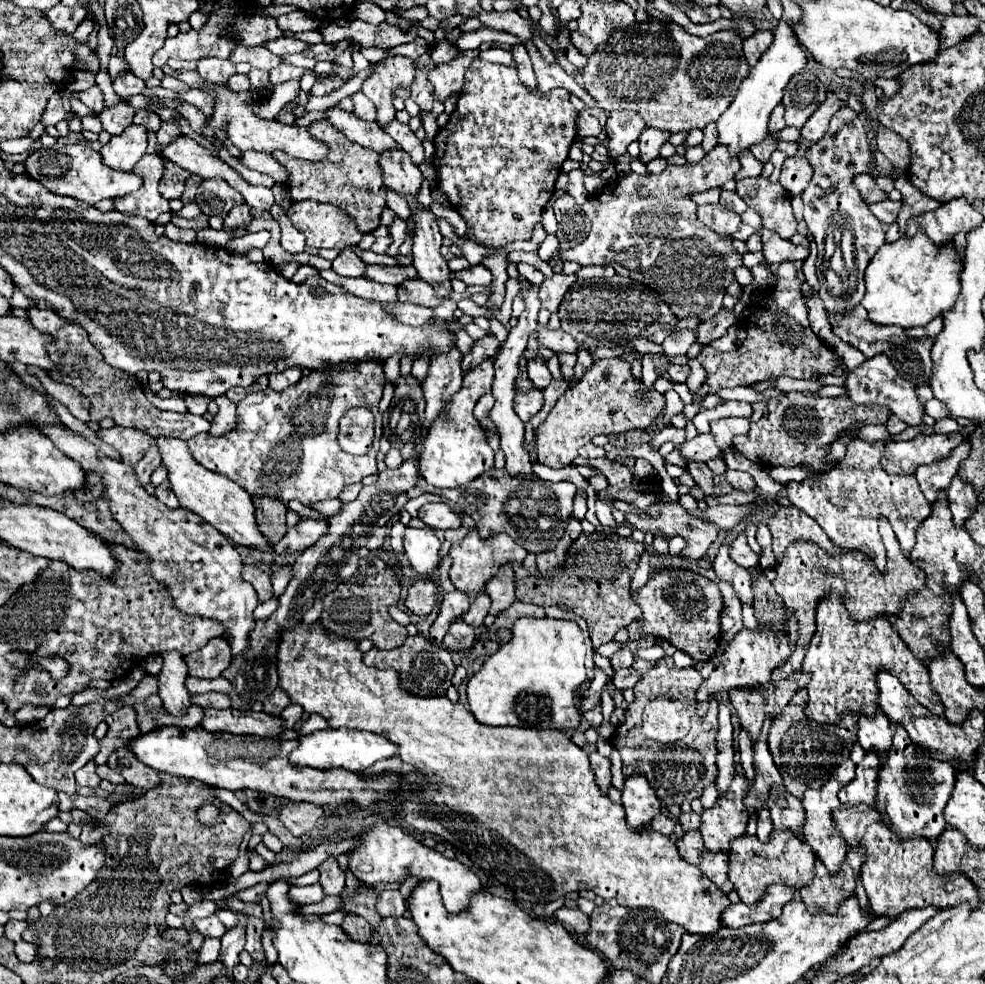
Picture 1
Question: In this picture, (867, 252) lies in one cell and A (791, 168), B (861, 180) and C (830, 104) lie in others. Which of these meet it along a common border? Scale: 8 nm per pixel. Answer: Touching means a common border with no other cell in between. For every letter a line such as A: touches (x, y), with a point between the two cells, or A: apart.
A: touches (812, 173)
B: touches (856, 188)
C: touches (828, 124)

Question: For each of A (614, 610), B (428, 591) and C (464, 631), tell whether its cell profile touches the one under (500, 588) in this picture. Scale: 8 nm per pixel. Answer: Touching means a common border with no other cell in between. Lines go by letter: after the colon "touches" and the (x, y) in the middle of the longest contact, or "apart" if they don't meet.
A: touches (514, 580)
B: apart
C: apart

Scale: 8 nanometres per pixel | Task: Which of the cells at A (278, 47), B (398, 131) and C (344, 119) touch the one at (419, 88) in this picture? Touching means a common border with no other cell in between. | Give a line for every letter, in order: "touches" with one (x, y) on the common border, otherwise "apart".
A: apart
B: apart
C: apart

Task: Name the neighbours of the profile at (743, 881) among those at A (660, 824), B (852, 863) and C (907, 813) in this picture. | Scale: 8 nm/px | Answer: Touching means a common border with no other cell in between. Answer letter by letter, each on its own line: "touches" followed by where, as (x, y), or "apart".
A: apart
B: touches (812, 874)
C: apart

